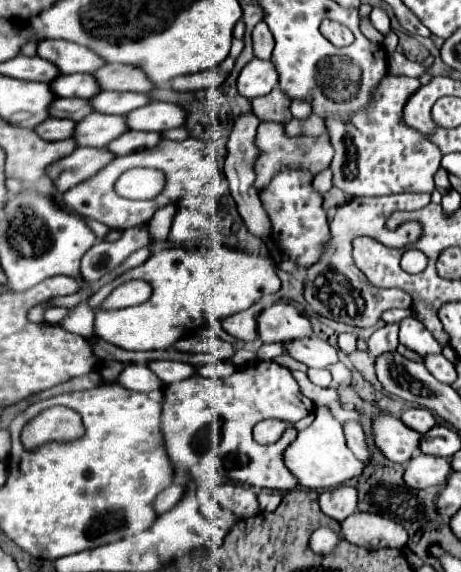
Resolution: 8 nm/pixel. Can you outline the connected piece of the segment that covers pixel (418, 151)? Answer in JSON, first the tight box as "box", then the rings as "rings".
{"box":[328,76,440,196],"rings":[[[392,76],[380,82],[374,102],[364,114],[346,120],[328,120],[328,134],[336,148],[330,164],[334,172],[334,186],[350,196],[384,196],[400,192],[428,192],[436,188],[434,174],[440,168],[440,150],[422,134],[402,124],[402,108],[416,90],[418,80],[406,76]]]}

